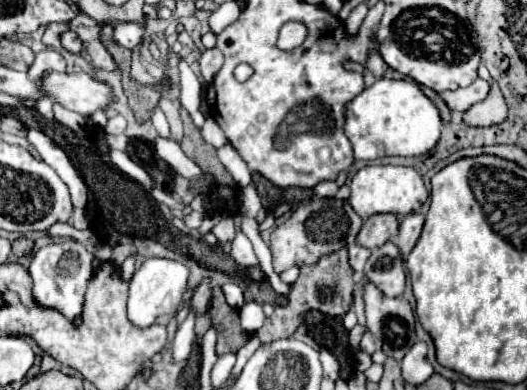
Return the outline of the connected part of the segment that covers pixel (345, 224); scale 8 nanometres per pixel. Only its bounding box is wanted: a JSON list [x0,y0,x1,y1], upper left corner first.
[270,197,362,273]

